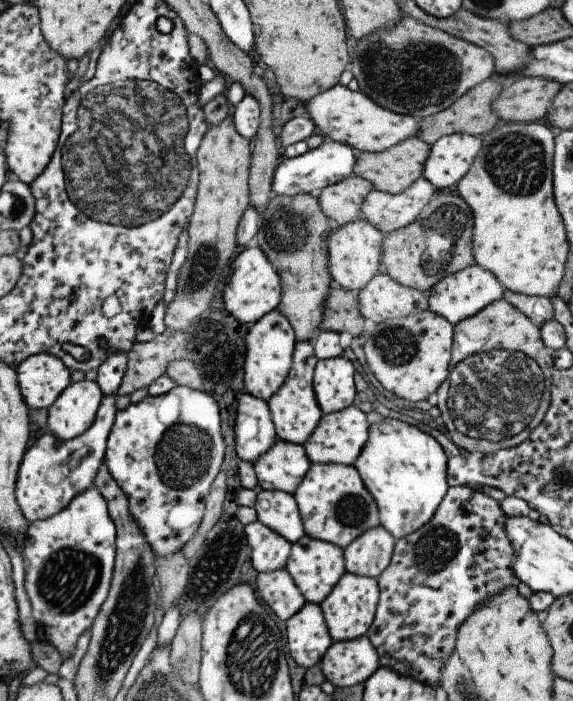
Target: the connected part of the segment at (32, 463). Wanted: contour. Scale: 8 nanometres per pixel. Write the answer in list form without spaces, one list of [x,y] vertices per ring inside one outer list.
[[[115,396],[102,397],[93,424],[81,436],[77,436],[73,440],[63,440],[57,439],[47,430],[44,430],[35,437],[33,445],[25,449],[17,469],[14,497],[22,516],[26,518],[28,523],[53,516],[65,508],[74,496],[92,485],[94,476],[97,474],[99,466],[102,465],[107,435],[117,412],[114,405]]]

